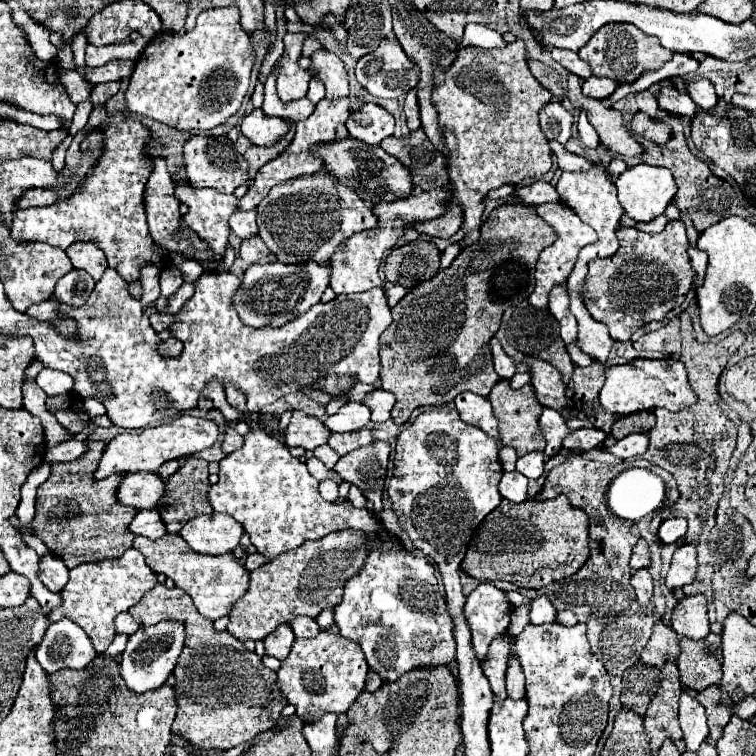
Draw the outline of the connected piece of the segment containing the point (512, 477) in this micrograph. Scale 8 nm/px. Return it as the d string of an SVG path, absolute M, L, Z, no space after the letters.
M504 473L502 479L500 479L500 495L508 501L514 501L514 503L520 503L524 499L528 499L526 495L526 485L528 485L528 477L524 477L522 473Z

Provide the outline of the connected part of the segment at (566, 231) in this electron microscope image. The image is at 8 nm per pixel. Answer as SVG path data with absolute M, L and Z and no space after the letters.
M562 201L560 203L542 203L536 207L536 213L554 229L556 233L556 241L546 247L542 253L540 253L540 259L536 263L536 289L532 291L532 295L528 297L528 303L536 309L546 309L548 307L548 297L550 297L550 291L556 287L556 285L564 285L568 275L572 273L574 265L576 265L576 259L578 259L578 253L584 245L590 245L596 241L596 231L586 225L570 207L566 207Z

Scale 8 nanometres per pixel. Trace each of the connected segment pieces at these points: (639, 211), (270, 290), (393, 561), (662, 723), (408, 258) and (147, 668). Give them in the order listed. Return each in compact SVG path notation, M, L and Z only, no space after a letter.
M648 163L628 167L616 179L616 187L618 187L618 201L620 201L622 209L634 221L650 221L650 219L662 215L666 205L672 201L672 197L676 193L676 183L674 183L672 173L666 167L654 167Z
M256 263L244 271L242 283L232 295L232 305L244 325L262 327L282 327L288 321L304 315L312 305L316 305L328 287L330 267L328 265L284 265L284 263Z
M388 537L380 539L382 549L368 555L364 569L348 581L342 603L334 609L340 635L362 647L368 667L386 683L418 667L446 667L458 675L454 621L440 593L434 565L394 547Z
M666 661L662 667L660 687L656 697L646 707L644 729L650 739L650 749L656 753L664 739L680 739L682 729L678 725L678 699L682 695L682 683L678 679L678 667L674 661Z
M412 241L392 249L384 263L388 283L412 289L434 277L440 269L440 251L430 241Z
M160 621L154 627L138 629L134 635L128 637L128 645L120 663L120 675L126 687L136 695L158 689L172 673L182 645L184 645L184 625L178 625L174 621Z

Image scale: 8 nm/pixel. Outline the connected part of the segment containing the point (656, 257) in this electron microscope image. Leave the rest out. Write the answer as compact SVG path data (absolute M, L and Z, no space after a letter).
M680 219L668 221L660 233L620 227L616 237L620 241L616 255L588 263L584 303L596 321L608 325L614 341L628 341L636 329L650 321L662 321L670 309L682 305L692 287L694 269L688 257L686 229Z

